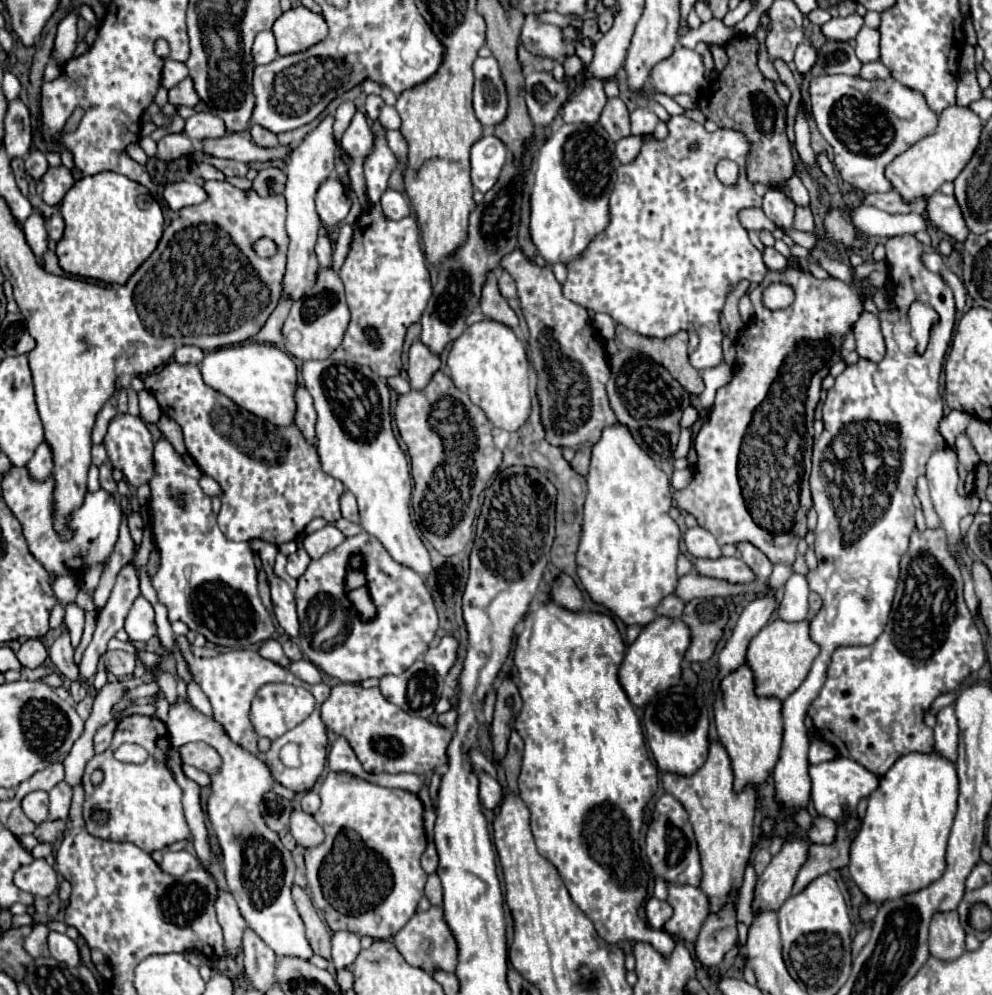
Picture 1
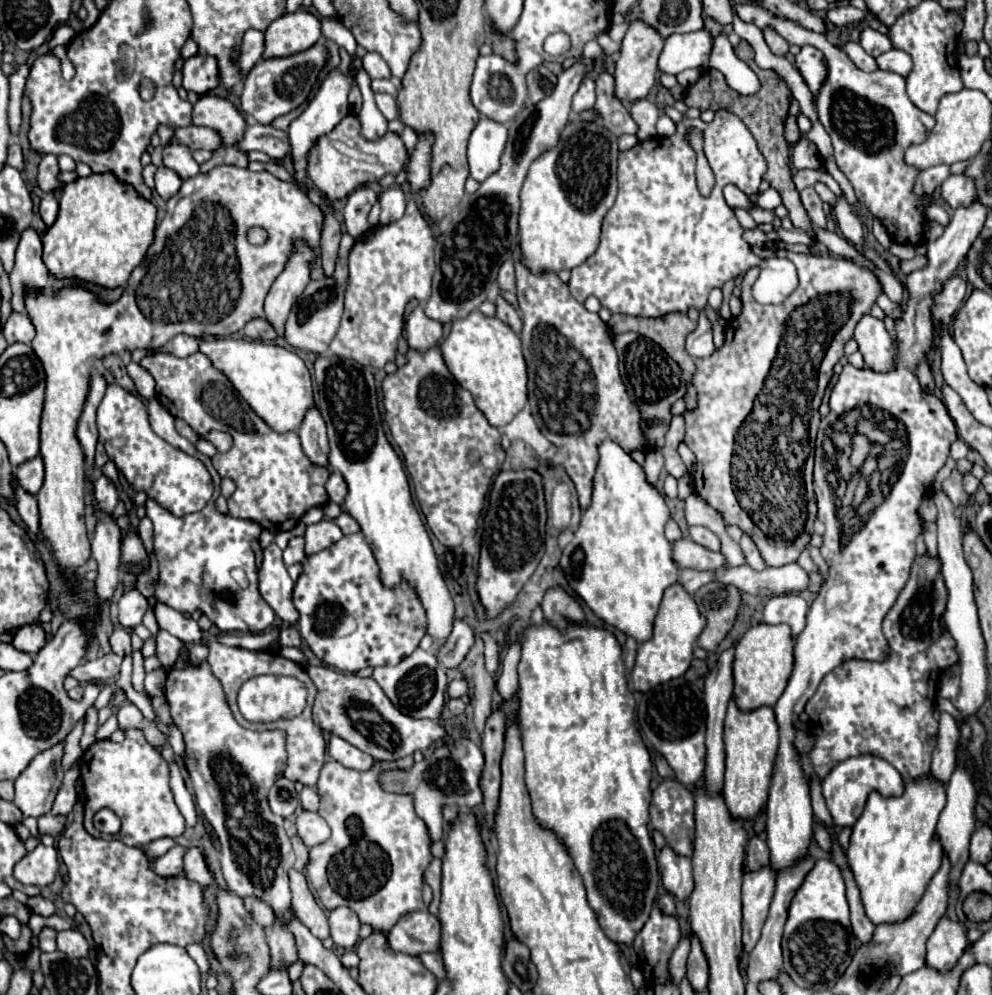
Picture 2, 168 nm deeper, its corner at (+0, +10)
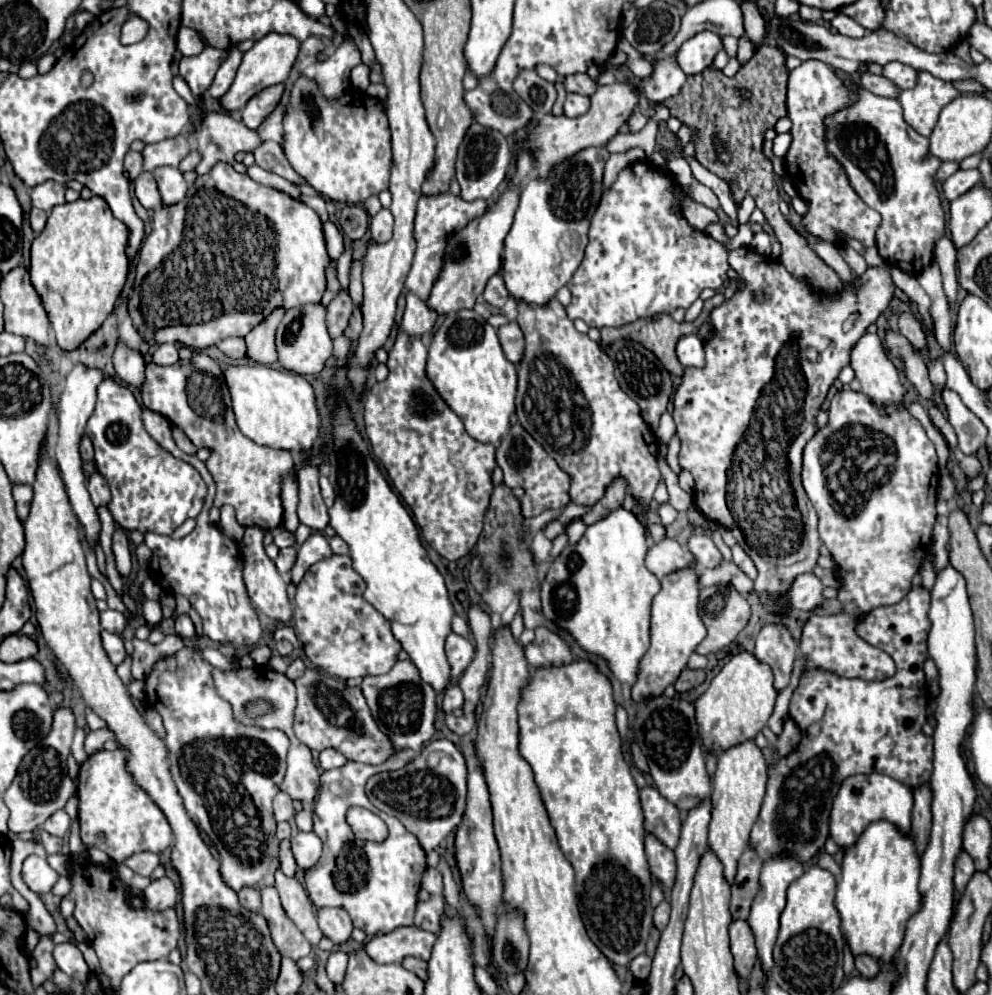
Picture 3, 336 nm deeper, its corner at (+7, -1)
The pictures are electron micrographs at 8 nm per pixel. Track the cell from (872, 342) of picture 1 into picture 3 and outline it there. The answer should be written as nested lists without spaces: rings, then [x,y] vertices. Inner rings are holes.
[[[862,335],[852,349],[852,369],[862,383],[862,393],[868,395],[876,407],[882,411],[886,407],[902,407],[906,389],[878,335]]]

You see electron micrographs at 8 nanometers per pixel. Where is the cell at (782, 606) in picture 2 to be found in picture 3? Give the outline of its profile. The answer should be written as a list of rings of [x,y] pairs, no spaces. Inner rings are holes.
[[[764,625],[762,627],[756,639],[754,657],[760,663],[770,665],[776,691],[782,691],[788,685],[796,655],[798,655],[798,645],[794,643],[794,639],[790,637],[784,625]]]

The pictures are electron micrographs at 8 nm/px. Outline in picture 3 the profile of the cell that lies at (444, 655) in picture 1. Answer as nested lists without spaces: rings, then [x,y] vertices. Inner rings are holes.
[[[450,633],[446,639],[446,655],[452,665],[452,679],[458,679],[474,657],[474,645],[470,639]]]

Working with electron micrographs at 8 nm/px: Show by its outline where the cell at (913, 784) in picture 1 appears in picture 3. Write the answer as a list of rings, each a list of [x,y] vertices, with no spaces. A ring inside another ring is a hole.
[[[878,821],[868,825],[868,829],[858,839],[858,843],[844,851],[842,877],[838,881],[834,905],[840,913],[840,929],[854,957],[870,955],[884,965],[892,963],[890,959],[894,959],[898,947],[902,945],[906,921],[910,919],[910,915],[914,915],[920,909],[922,895],[918,891],[918,879],[920,879],[920,859],[918,853],[914,851],[914,843],[910,843],[910,835],[908,837],[900,835],[898,829],[888,821]]]

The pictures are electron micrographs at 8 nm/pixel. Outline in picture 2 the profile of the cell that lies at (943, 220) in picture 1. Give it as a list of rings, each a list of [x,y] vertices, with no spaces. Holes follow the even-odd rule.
[[[949,176],[941,186],[941,198],[955,210],[959,206],[971,206],[975,200],[973,180],[967,176]]]

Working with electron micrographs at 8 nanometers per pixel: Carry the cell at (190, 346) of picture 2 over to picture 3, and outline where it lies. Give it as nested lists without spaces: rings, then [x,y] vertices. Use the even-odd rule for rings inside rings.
[[[162,343],[152,353],[152,361],[156,365],[174,365],[178,359],[178,347],[174,343]]]

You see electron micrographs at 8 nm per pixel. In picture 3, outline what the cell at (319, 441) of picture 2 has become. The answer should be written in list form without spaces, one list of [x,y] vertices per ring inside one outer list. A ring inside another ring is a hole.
[[[302,467],[302,471],[298,471],[300,485],[298,519],[300,523],[308,525],[314,531],[324,531],[328,525],[328,509],[320,495],[318,475],[320,475],[318,467]]]

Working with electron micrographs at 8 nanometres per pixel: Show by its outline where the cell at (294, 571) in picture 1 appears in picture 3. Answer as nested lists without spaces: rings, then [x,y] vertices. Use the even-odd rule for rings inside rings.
[[[286,547],[286,549],[280,549],[280,555],[276,557],[274,563],[276,563],[276,569],[282,575],[286,575],[286,573],[290,573],[294,561],[296,561],[296,547]]]

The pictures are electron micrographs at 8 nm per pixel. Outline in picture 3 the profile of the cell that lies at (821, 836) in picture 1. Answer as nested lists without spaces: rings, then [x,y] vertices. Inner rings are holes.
[[[858,955],[858,957],[856,957],[856,969],[858,969],[858,973],[860,973],[862,977],[866,977],[866,979],[872,979],[872,977],[876,977],[876,975],[880,973],[878,961],[872,959],[872,957],[868,957],[868,955]]]

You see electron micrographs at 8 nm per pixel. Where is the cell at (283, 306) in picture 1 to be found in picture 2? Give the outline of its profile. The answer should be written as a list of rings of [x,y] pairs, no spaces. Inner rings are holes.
[[[255,318],[255,320],[251,320],[251,322],[243,328],[243,334],[245,334],[247,338],[263,340],[263,342],[271,342],[271,340],[277,338],[275,328],[273,328],[265,318]]]

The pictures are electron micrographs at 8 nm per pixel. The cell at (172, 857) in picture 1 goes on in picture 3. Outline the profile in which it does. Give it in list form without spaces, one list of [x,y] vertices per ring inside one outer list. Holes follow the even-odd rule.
[[[162,877],[158,881],[152,881],[144,889],[144,897],[146,897],[146,905],[150,911],[166,911],[176,905],[178,891],[176,891],[172,879]]]

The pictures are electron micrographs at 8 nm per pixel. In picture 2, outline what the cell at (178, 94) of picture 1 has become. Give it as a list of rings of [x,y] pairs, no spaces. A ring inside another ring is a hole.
[[[193,56],[185,60],[183,88],[199,96],[217,88],[217,62],[211,56]]]

